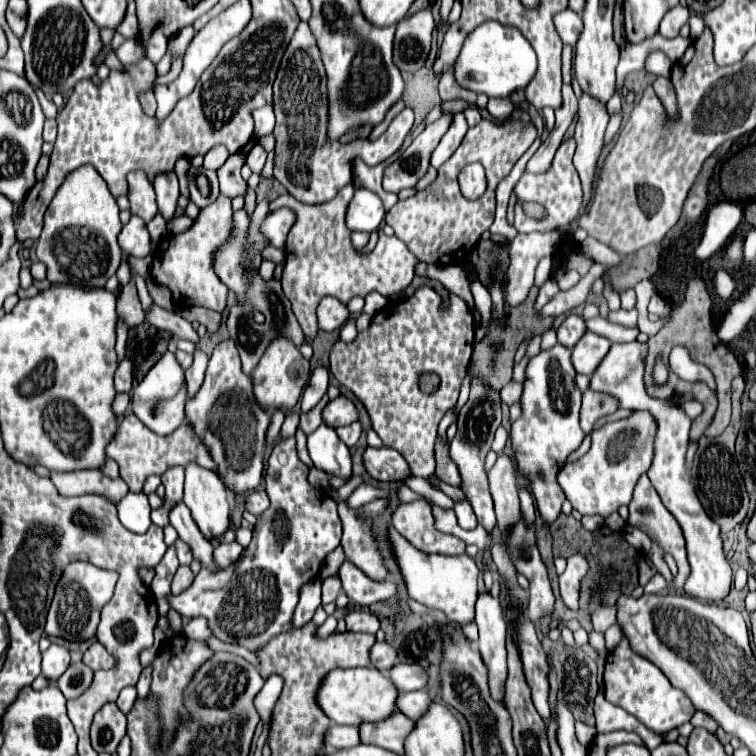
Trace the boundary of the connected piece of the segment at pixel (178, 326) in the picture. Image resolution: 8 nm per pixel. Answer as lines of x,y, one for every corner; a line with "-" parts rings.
153,305
151,311
147,311
147,321
163,331
169,331
175,339
187,339
191,343
199,343
199,335
197,331
191,327
189,321
185,321
183,317
179,317
173,311
165,311
159,305

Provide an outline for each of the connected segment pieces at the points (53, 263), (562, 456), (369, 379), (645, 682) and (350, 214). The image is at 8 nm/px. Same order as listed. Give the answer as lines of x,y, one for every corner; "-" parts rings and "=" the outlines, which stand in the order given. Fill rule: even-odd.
85,165
67,175
63,187
53,197
41,237
37,239
35,255
47,265
47,279
51,283
67,283
81,289
105,287
107,279
117,273
121,265
121,247
117,235
121,231
119,207
115,197
109,195
107,183
101,175
=
555,343
551,349
539,351
535,357
531,357
525,369
521,417
511,425
509,437
517,471
525,479
529,479
537,511
545,523
553,523
561,513
565,493
557,483
557,473
585,437
579,427
579,407
581,389
575,387
571,349
561,347
561,343
=
419,287
409,299
393,301
383,307
373,319
371,325
361,331
355,341
345,343
337,341
331,351
331,373
335,379
345,385
359,401
365,405
373,431
381,437
385,447
397,449
403,459
409,463
411,477
427,479
435,471
435,457
433,457
433,443
437,437
437,425
441,417
457,403
461,379
469,367
471,351
473,351
473,333
475,333
475,319
471,309
463,299
455,293
449,295
449,303
443,305
443,299
431,287
-
423,373
437,373
441,377
441,385
437,393
425,395
419,391
419,377
=
625,639
607,655
603,681
605,681
605,699
613,705
623,707
627,713
635,715
649,731
657,735
681,727
695,713
695,707
689,697
683,691
675,689
651,661
631,651
=
357,189
347,205
345,223
351,231
371,233
379,229
383,217
385,217
385,209
381,199
367,189

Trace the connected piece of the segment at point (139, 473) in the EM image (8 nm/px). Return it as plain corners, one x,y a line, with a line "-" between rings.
131,411
125,413
125,419
117,427
117,435
111,439
111,443
105,449
105,453
107,453
107,457
111,457
111,459
115,459
119,463
121,479
129,485
131,491
141,491
143,481
149,475
163,475
173,465
197,463
197,465
207,467
207,469
215,467
211,455
207,453
207,449
203,447
203,443
197,439
197,435
193,433
193,429
191,429
189,423
183,423
171,435
161,437
161,435
155,435
151,429
147,429

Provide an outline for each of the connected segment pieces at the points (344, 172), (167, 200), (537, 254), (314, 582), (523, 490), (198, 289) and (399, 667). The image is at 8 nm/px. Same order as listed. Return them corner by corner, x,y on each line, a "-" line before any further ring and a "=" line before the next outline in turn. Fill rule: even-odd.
301,21
289,41
277,79
273,83
273,107
275,107
275,167
273,177
301,203
317,205
333,199
341,187
351,183
351,163
355,157
361,157
369,167
389,159
403,143
407,133
413,127
413,111
405,107
399,115
393,117
387,131
373,143
367,139
353,141
349,145
331,143
325,135
327,127
327,77
319,57
315,37
305,21
=
173,171
157,175
155,183
155,193
157,193
157,205
159,205
159,213
169,221
173,219
175,211
177,211
177,199
179,199
179,183
177,183
177,175
=
519,233
509,249
509,269
507,269
507,285
505,299
509,305
519,305
525,301
529,289
533,287
535,267
541,257
553,255
559,245
559,233
=
311,579
309,583
305,583
305,587
301,587
301,595
299,595
299,603
293,611
293,627
301,627
307,621
311,621
315,609
321,605
321,579
=
527,485
519,487
519,499
521,499
521,517
525,519
525,523
533,523
535,521
535,505
533,505
533,497
531,497
=
219,195
215,203
201,209
201,215
195,219
193,227
181,235
173,235
167,241
163,239
155,251
155,259
151,263
151,277
157,279
159,285
165,285
173,301
177,305
201,305
205,309
221,313
227,303
227,287
219,281
213,271
213,249
217,249
229,235
231,227
231,199
=
397,663
393,665
393,669
385,671
385,675
391,679
397,691
417,691
427,685
427,673
419,665

